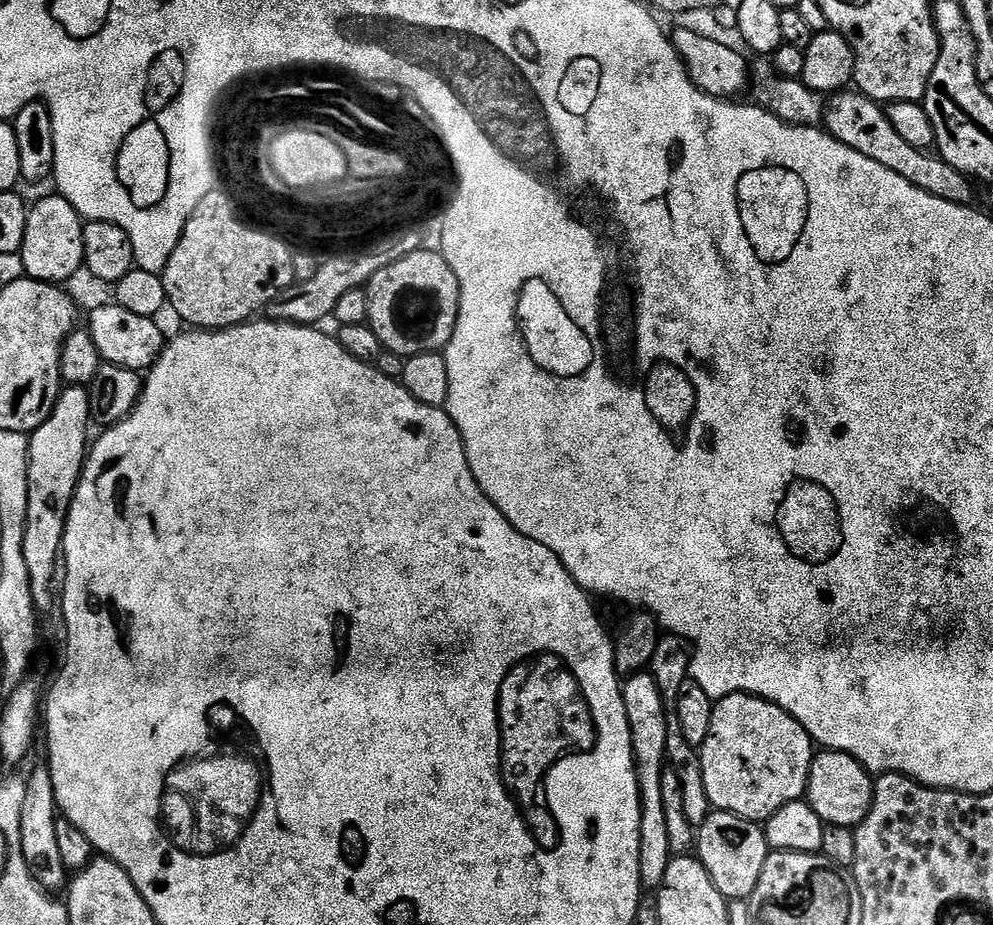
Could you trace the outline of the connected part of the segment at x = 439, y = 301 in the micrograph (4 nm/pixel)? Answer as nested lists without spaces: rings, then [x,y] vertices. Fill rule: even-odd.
[[[439,250],[407,252],[402,259],[378,270],[366,285],[368,327],[378,334],[381,349],[402,357],[427,352],[443,353],[456,329],[460,313],[460,287],[454,270]]]

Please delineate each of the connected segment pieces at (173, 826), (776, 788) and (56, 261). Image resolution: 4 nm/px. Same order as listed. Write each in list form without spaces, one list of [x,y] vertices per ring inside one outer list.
[[[220,728],[200,752],[188,752],[188,756],[180,756],[180,760],[172,760],[172,768],[164,772],[160,796],[156,796],[156,844],[172,848],[172,852],[180,852],[180,856],[188,856],[188,860],[216,860],[216,856],[236,852],[236,848],[244,844],[244,836],[252,832],[260,808],[264,808],[268,784],[272,784],[272,776],[268,776],[268,760],[264,760],[256,736],[248,736],[244,728],[240,728],[240,732],[236,732],[236,728],[228,728],[228,732]]]
[[[735,692],[715,701],[710,718],[710,734],[706,734],[706,742],[698,749],[698,759],[702,782],[706,786],[706,798],[715,811],[763,822],[769,820],[782,805],[799,800],[807,793],[808,775],[814,759],[814,741],[786,710],[760,696]]]
[[[44,196],[37,204],[33,203],[26,218],[26,238],[19,250],[25,277],[60,286],[65,283],[63,280],[81,271],[84,268],[84,225],[85,221],[64,196]]]

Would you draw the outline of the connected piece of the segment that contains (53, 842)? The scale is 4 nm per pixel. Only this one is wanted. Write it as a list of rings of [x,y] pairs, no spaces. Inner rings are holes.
[[[40,762],[40,765],[26,776],[26,794],[22,805],[22,858],[26,858],[26,866],[30,866],[30,874],[34,874],[38,883],[47,892],[53,894],[63,893],[70,883],[70,874],[66,866],[62,866],[62,857],[58,850],[57,819],[58,809],[50,770],[47,763]]]

